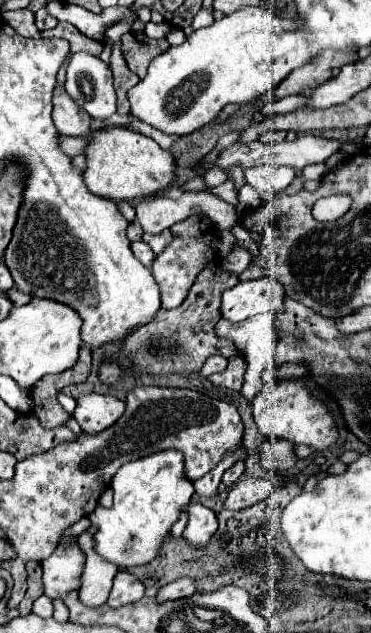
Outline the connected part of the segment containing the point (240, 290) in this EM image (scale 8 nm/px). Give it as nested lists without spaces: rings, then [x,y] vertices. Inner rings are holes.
[[[257,278],[239,282],[221,294],[221,314],[231,322],[241,322],[263,312],[279,312],[283,308],[285,290],[273,278]]]

